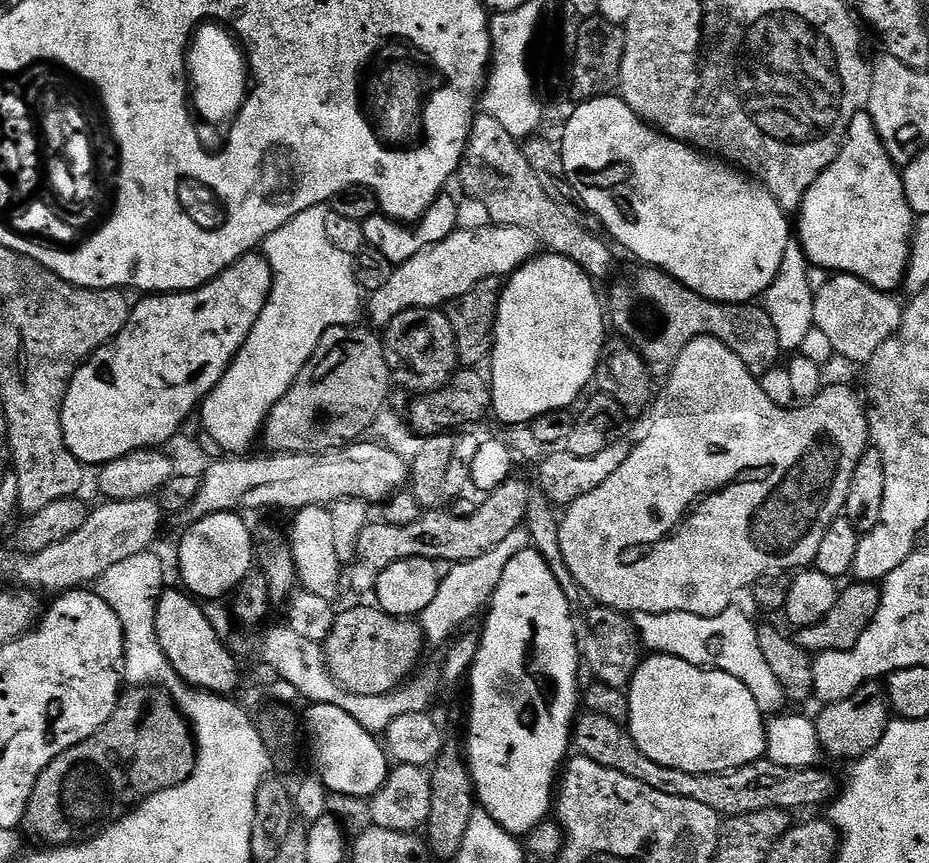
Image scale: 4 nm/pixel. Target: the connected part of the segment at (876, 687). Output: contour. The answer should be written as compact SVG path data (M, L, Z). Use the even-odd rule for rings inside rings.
M869 682L858 686L858 690L854 690L854 694L850 694L850 698L842 698L842 702L824 704L821 709L821 712L816 716L816 721L814 720L814 727L816 729L816 743L825 757L833 756L836 760L855 762L861 756L870 754L874 750L874 746L878 746L882 742L882 738L888 735L890 709L888 706L888 690L883 683Z

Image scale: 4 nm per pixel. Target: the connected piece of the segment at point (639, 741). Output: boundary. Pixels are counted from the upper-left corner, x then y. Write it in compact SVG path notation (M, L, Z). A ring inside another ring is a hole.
M652 654L641 659L632 676L632 683L628 685L626 691L630 702L630 714L626 721L627 730L634 738L638 750L642 750L642 754L646 754L646 758L654 758L654 762L662 762L662 766L674 766L674 770L686 770L687 772L725 772L727 768L741 768L755 760L765 759L768 751L765 713L758 710L758 702L754 702L754 694L750 694L750 690L746 690L746 686L742 686L742 682L738 682L738 678L734 678L730 674L718 672L715 668L699 668L682 658Z

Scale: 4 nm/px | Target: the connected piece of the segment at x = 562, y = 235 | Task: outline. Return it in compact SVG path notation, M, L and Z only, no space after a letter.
M487 114L477 115L473 119L472 133L468 135L468 145L458 169L459 180L467 195L482 202L482 206L486 206L493 225L518 226L518 230L530 230L530 234L534 234L543 247L544 244L548 247L545 249L549 253L570 258L570 262L582 266L584 273L592 277L593 281L601 282L600 280L606 279L611 274L611 250L599 240L601 238L599 235L587 232L585 228L578 226L578 222L574 222L574 218L569 218L546 194L546 190L542 190L542 185L538 183L534 170L530 170L530 162L526 162L521 141L506 134L506 129L499 124L497 119Z

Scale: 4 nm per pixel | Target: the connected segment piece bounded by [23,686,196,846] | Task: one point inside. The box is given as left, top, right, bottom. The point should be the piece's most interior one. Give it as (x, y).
(146, 746)

